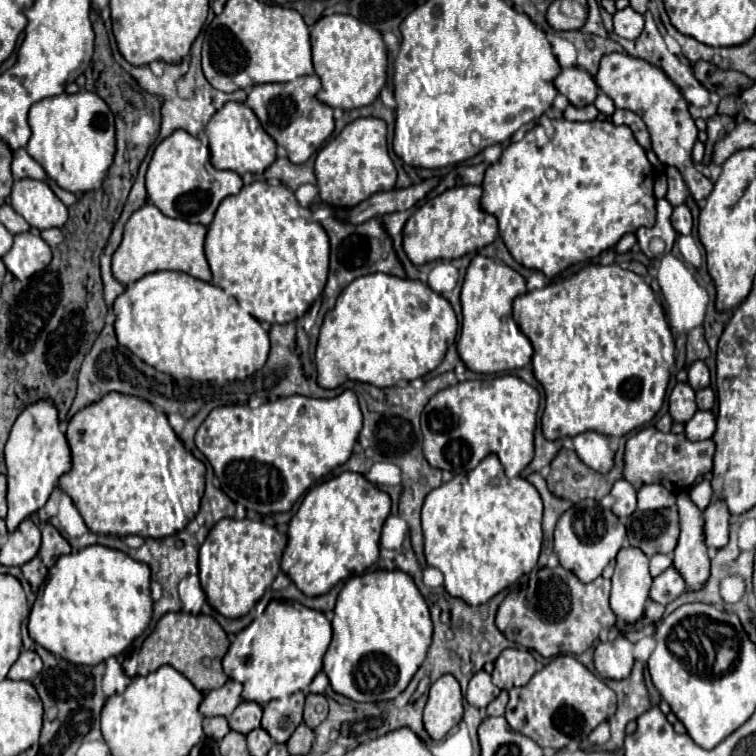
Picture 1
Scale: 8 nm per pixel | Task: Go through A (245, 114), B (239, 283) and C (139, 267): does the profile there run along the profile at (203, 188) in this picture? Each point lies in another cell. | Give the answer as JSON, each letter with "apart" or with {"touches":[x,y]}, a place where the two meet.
{"A":{"touches":[217,168]},"B":{"touches":[221,202]},"C":{"touches":[175,217]}}

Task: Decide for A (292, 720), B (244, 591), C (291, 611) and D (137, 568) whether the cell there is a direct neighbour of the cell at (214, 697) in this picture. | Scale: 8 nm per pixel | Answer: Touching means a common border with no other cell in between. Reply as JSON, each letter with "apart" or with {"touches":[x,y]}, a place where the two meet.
{"A":"apart","B":"apart","C":{"touches":[239,683]},"D":"apart"}

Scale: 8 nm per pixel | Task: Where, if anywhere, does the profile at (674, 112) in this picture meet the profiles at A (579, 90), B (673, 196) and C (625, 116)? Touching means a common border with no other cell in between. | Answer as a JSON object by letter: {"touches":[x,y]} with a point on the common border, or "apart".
{"A":{"touches":[596,83]},"B":{"touches":[681,175]},"C":{"touches":[641,119]}}

